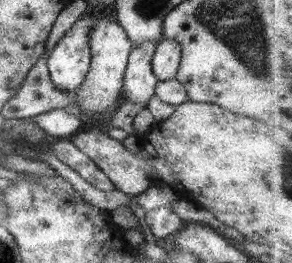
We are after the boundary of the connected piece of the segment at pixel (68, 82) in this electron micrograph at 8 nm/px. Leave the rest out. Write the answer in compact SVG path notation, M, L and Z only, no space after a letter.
M95 17L76 20L56 42L46 66L53 86L63 94L72 94L84 82L90 65L88 32Z

